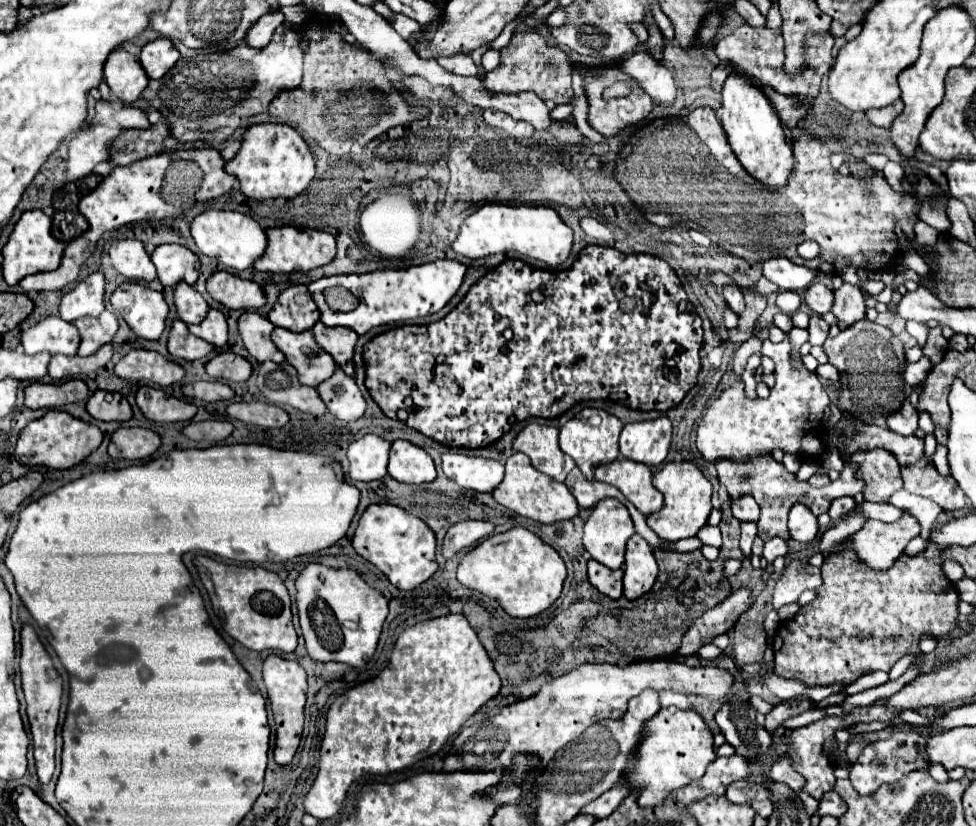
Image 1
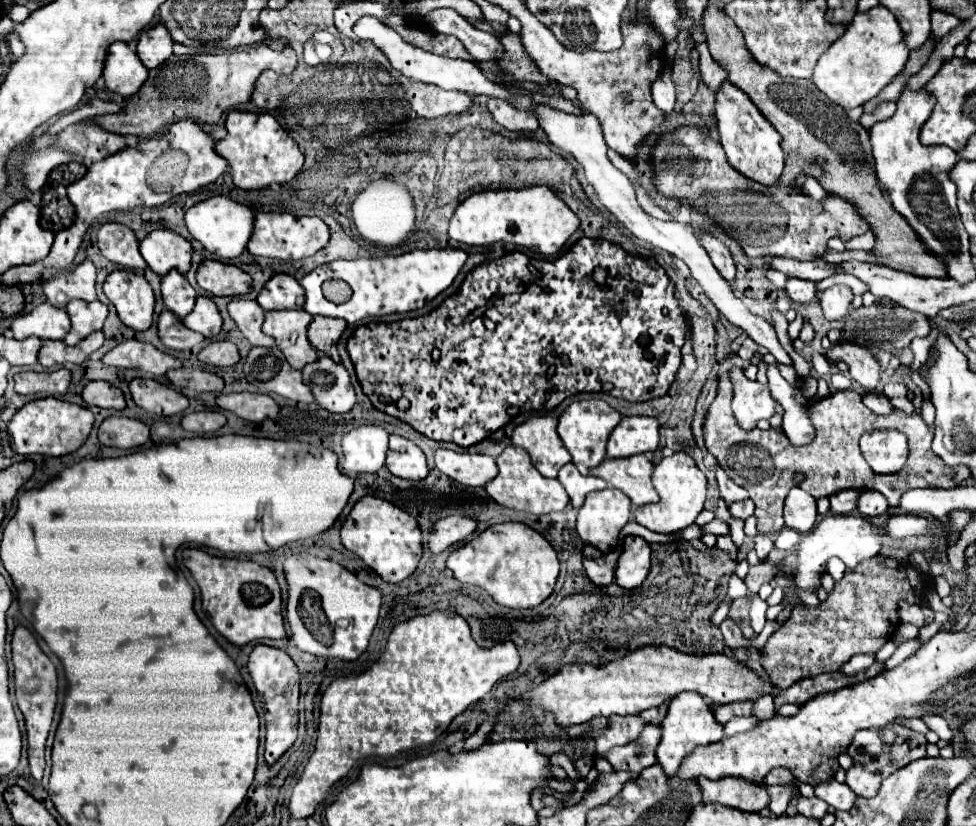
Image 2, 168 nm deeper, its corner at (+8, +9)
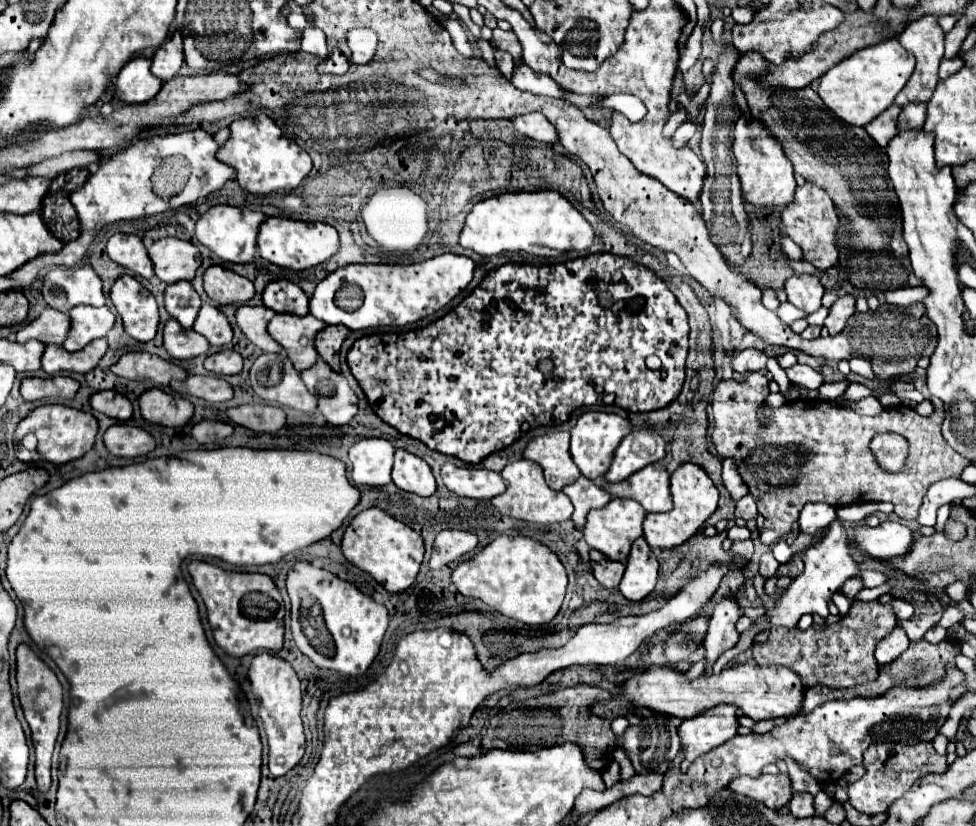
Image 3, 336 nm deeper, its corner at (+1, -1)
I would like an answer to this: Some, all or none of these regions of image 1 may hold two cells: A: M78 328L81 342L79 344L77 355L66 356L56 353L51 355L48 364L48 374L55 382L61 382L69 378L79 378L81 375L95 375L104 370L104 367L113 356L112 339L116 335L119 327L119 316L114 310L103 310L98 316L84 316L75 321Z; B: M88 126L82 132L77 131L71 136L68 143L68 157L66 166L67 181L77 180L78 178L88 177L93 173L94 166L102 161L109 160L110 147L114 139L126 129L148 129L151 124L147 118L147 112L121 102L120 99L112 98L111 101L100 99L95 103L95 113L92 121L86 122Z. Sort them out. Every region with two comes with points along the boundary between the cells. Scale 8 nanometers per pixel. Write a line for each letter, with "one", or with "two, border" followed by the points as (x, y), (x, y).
A: two, border (110, 343), (104, 343), (90, 355), (77, 355)
B: one

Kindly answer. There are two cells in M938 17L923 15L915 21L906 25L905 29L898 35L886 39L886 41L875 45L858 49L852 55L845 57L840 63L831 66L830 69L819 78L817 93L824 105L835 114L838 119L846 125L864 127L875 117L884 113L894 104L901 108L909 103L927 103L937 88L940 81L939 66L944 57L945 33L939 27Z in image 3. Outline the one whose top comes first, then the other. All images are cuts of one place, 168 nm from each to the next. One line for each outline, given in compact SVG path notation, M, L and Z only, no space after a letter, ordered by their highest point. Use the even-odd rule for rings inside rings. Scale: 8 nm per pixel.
M925 14L907 24L901 34L898 35L902 47L913 54L916 59L914 72L894 100L894 104L899 105L901 108L909 103L926 104L929 102L940 81L937 73L939 73L939 66L944 57L944 40L946 34L939 27L937 19L938 17L936 16Z
M898 37L886 39L886 41L877 43L875 45L858 49L852 55L845 57L840 63L831 66L830 69L819 78L819 85L817 85L817 93L824 105L835 114L838 119L846 125L854 127L864 127L875 117L884 113L887 109L894 105L896 95L898 95L909 81L912 73L916 67L916 59L913 54L909 53L904 47Z

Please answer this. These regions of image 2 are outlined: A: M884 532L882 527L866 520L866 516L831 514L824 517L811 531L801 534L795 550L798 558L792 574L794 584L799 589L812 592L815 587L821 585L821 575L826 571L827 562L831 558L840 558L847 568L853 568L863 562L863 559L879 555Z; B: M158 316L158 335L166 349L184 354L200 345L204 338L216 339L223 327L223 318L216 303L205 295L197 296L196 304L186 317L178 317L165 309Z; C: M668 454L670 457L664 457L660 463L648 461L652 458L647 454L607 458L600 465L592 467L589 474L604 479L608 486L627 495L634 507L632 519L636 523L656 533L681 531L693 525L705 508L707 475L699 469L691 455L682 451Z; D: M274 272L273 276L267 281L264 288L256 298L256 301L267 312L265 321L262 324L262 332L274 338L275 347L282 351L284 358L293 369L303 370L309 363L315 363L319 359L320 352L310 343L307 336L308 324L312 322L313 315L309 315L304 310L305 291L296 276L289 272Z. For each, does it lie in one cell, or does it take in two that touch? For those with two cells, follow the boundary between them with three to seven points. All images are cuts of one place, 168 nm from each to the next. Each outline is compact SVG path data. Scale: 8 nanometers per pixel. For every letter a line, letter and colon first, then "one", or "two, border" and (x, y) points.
A: one
B: two, border (181, 318), (181, 321), (186, 326), (196, 330), (204, 337)
C: two, border (655, 463), (650, 479), (658, 499), (656, 502), (639, 505), (634, 508)
D: two, border (303, 308), (269, 310), (267, 312)

